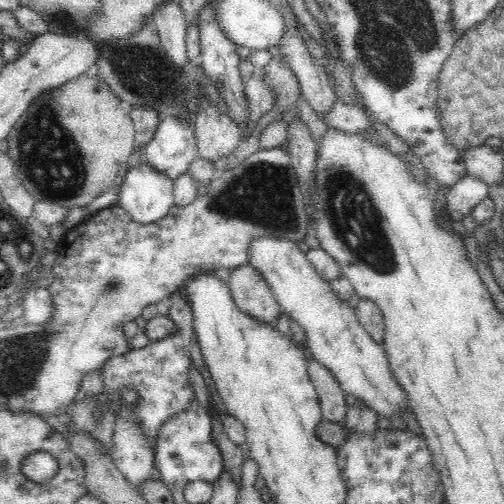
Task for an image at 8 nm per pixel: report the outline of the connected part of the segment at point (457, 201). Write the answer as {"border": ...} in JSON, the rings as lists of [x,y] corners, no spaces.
{"border":[[[466,174],[451,186],[450,191],[444,195],[442,204],[460,210],[468,220],[470,210],[488,196],[489,184],[481,178]]]}

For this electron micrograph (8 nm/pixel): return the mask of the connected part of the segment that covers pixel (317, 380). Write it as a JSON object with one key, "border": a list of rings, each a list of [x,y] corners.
{"border":[[[310,359],[307,365],[307,373],[311,378],[311,382],[315,386],[315,391],[318,393],[321,404],[321,416],[323,420],[338,424],[345,428],[346,434],[344,434],[344,440],[346,440],[353,433],[346,429],[346,418],[348,416],[348,410],[345,399],[344,391],[340,388],[340,383],[330,375],[330,371],[326,367],[322,367],[316,360]]]}

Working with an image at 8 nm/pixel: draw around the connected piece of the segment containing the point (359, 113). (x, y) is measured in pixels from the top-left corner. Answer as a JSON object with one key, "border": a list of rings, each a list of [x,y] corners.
{"border":[[[334,100],[332,108],[326,110],[320,118],[322,118],[322,121],[329,127],[343,130],[348,134],[360,132],[360,130],[371,126],[370,122],[366,119],[364,110],[362,110],[360,106],[346,104],[341,100]]]}

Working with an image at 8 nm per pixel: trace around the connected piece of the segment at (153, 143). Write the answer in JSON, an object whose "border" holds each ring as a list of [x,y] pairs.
{"border":[[[166,116],[156,124],[156,132],[150,138],[150,142],[143,147],[146,162],[158,172],[167,174],[172,180],[176,180],[180,174],[187,172],[189,164],[198,158],[197,140],[195,130],[190,122],[178,117]]]}

